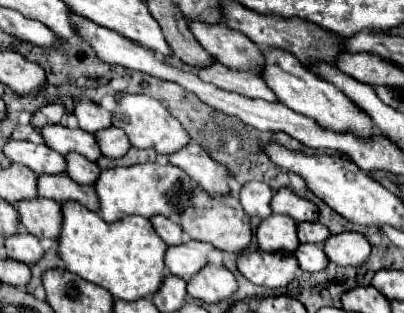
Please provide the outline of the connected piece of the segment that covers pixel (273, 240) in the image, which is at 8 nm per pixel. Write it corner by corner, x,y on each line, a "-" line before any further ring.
271,214
257,226
257,246
265,252
293,252
299,246
297,222
287,216

